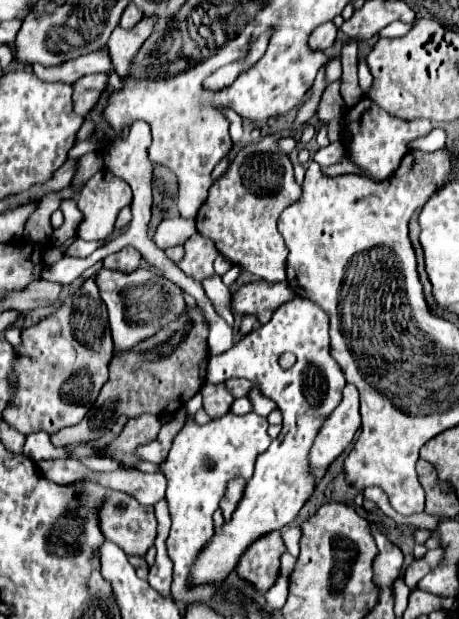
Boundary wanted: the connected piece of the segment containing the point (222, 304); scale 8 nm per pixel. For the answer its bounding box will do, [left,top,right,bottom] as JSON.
[202,275,234,327]

